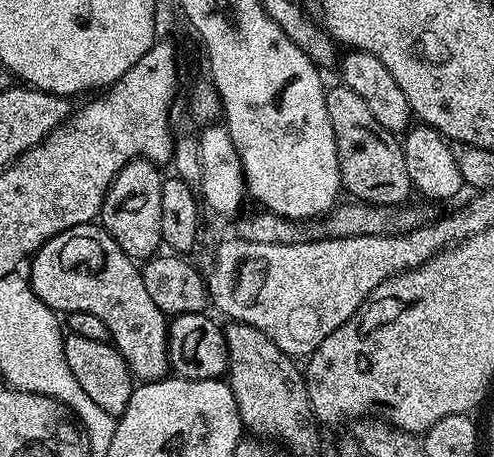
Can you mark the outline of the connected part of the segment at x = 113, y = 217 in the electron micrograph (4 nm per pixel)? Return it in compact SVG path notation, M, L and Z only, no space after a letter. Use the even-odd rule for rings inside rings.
M136 158L129 162L115 178L110 181L106 195L102 200L100 225L109 232L112 240L127 256L135 260L153 258L162 246L160 236L160 188L163 171L145 158Z

